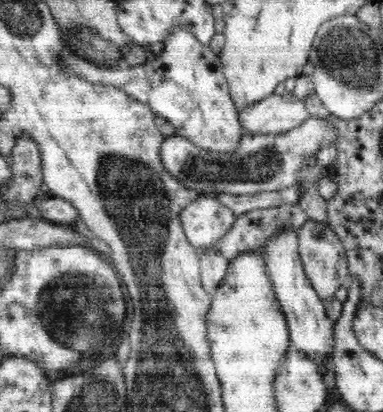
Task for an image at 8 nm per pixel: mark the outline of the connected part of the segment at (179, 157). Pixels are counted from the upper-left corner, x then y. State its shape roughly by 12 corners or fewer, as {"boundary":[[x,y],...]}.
{"boundary":[[329,118],[283,134],[243,130],[233,156],[164,137],[160,157],[185,188],[243,196],[296,184],[333,145]]}

